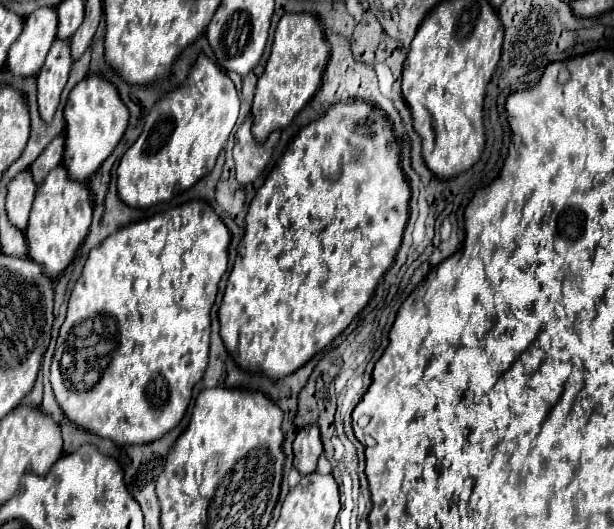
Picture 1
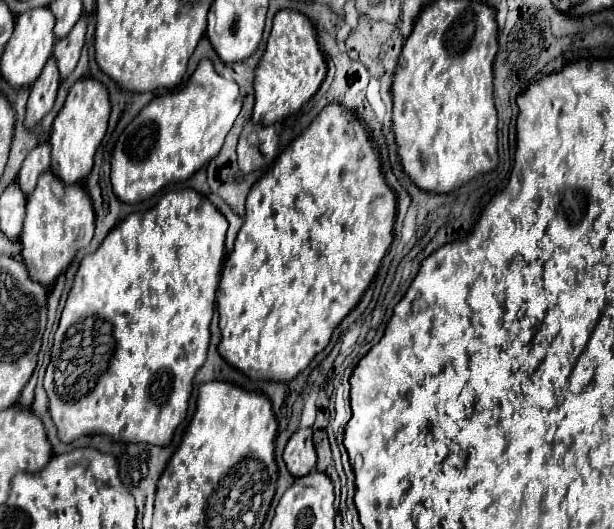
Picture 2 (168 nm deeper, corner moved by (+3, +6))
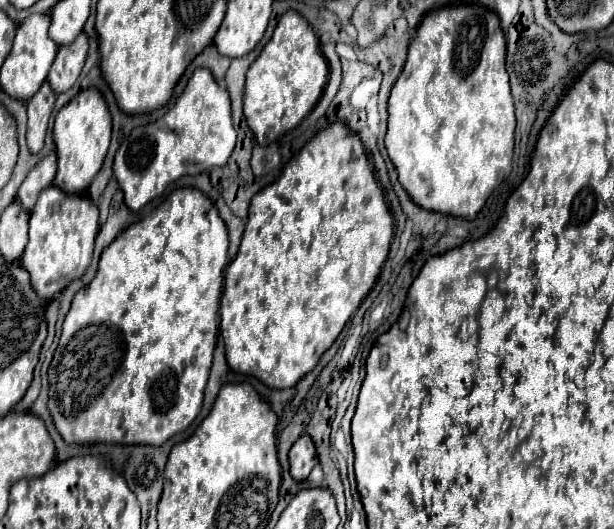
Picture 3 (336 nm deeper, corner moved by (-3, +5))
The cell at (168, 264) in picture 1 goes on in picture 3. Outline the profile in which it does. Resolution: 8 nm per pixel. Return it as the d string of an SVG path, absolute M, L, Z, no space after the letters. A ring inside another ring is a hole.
M181 187L167 195L167 199L145 219L127 227L109 247L105 247L99 271L93 281L81 287L73 301L71 309L63 321L63 333L59 345L55 349L51 367L49 367L49 411L59 435L65 443L119 443L119 445L163 445L175 433L185 431L201 411L203 405L203 389L209 377L215 341L217 341L217 315L219 315L219 299L223 287L223 271L227 265L227 249L229 235L227 225L219 217L213 201L195 187Z

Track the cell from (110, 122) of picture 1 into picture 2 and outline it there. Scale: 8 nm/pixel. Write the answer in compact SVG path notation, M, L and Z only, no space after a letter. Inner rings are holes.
M85 76L85 78L77 80L73 84L73 88L69 88L67 100L65 100L61 112L57 114L51 136L49 136L49 144L53 148L51 170L65 184L79 184L89 176L89 172L93 168L95 152L107 132L109 114L111 114L109 92L101 82Z

